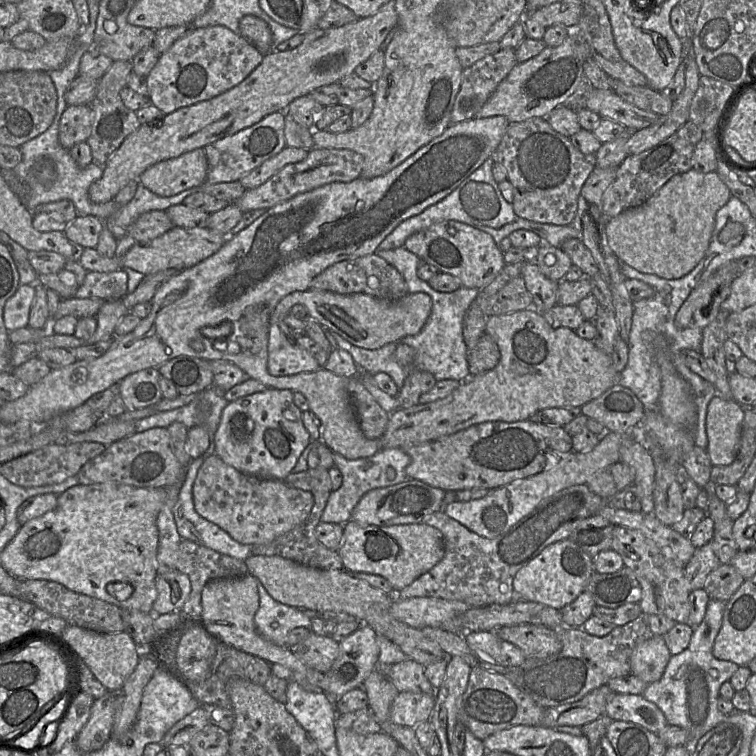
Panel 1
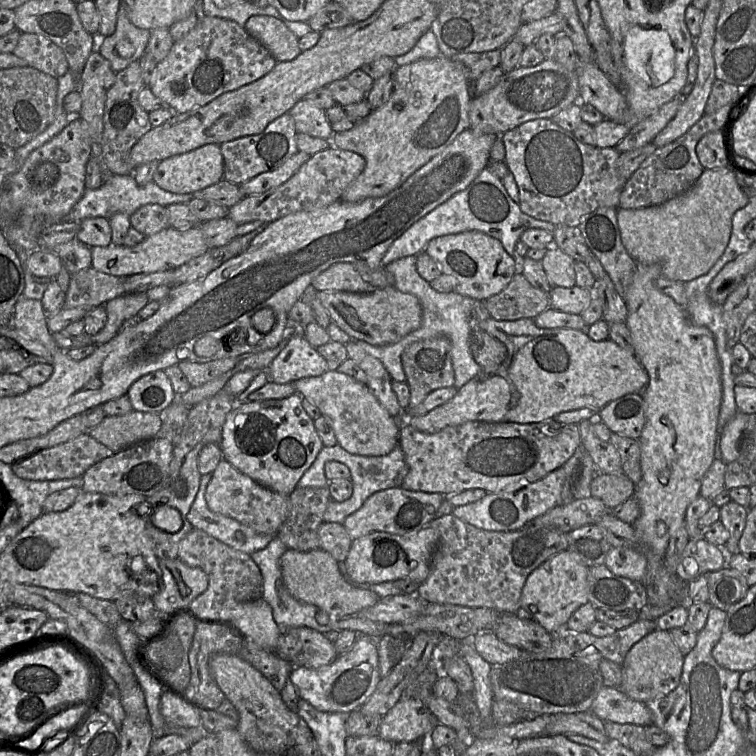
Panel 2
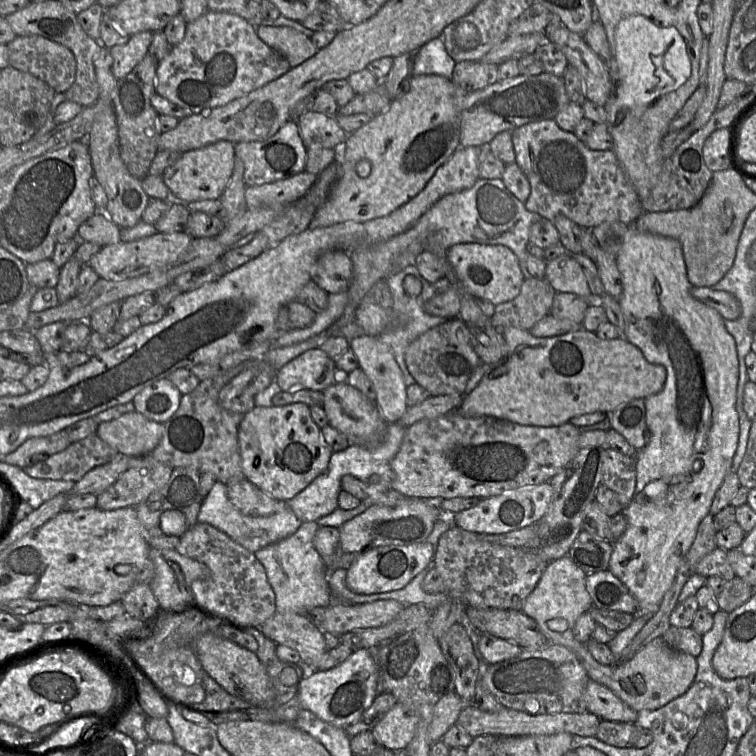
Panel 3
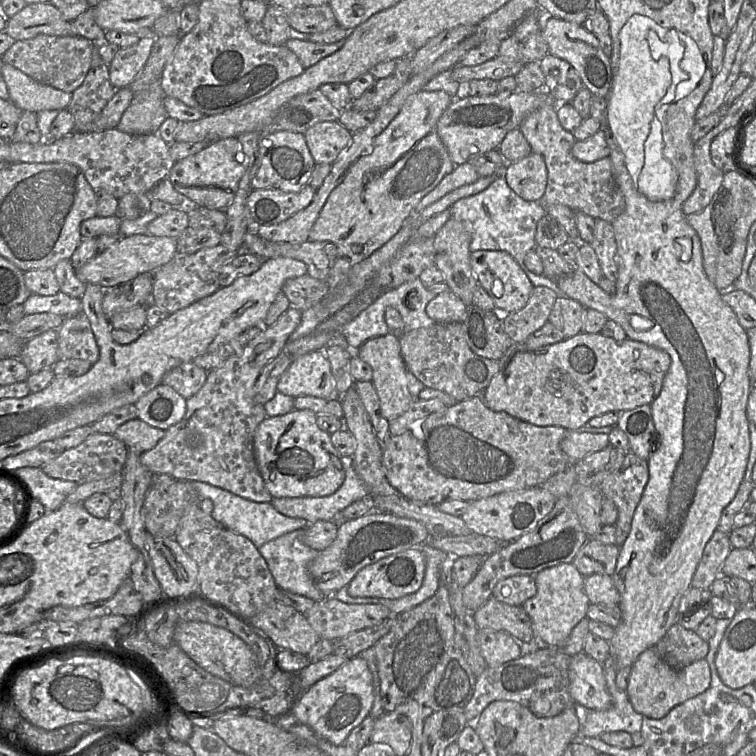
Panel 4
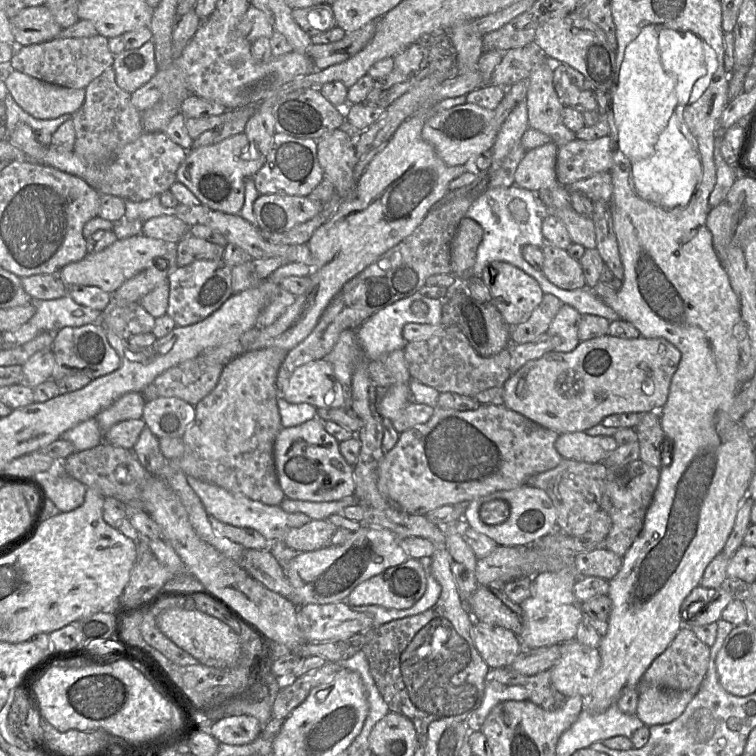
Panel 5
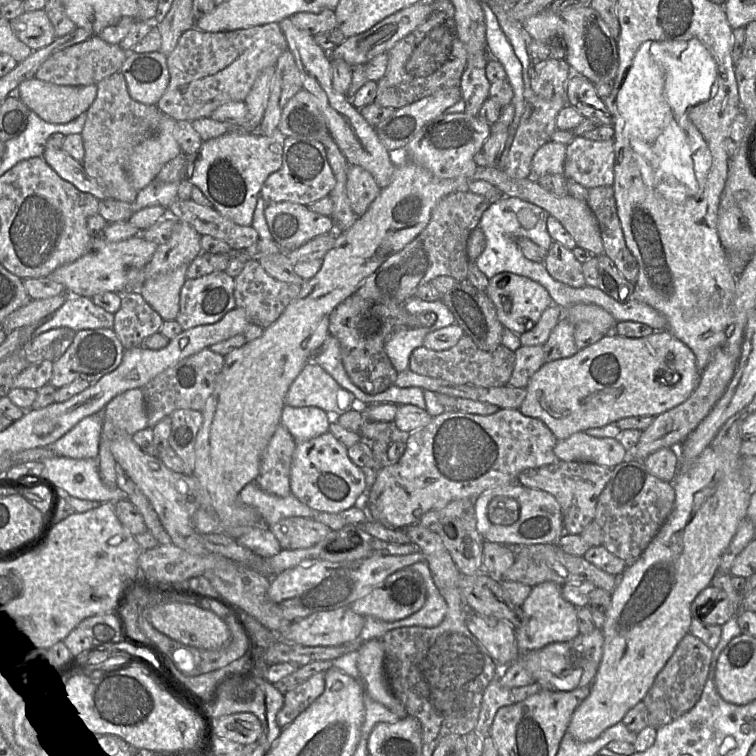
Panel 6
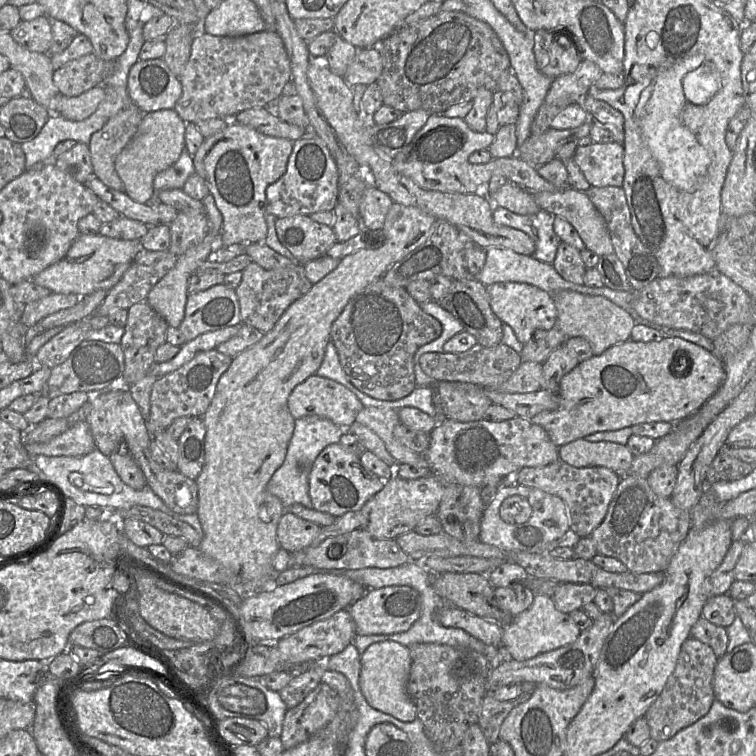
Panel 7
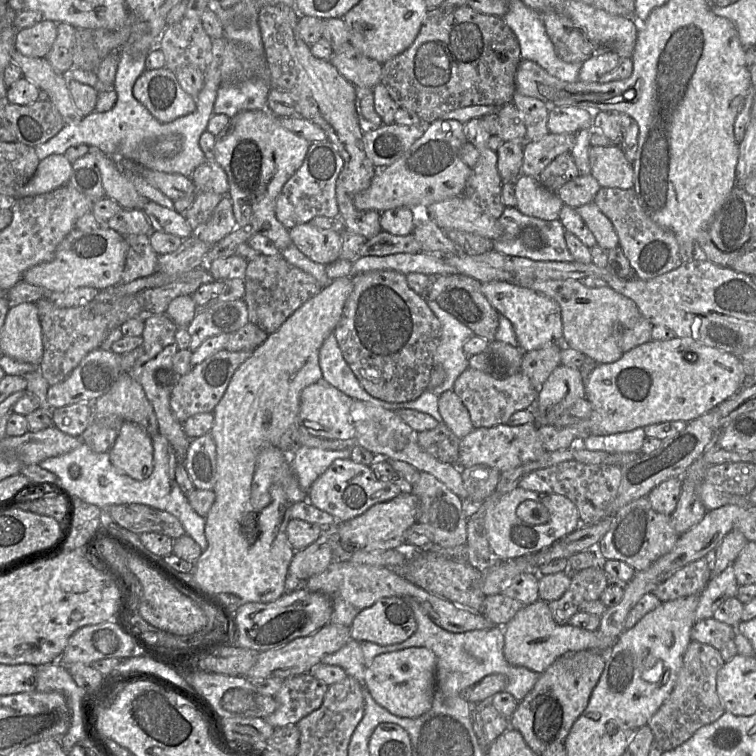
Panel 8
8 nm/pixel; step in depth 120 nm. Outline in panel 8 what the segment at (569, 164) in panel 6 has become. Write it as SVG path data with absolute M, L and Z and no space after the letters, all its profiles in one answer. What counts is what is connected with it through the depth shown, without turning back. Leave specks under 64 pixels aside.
M591 146L589 162L590 174L601 187L620 189L633 187L633 168L620 146Z

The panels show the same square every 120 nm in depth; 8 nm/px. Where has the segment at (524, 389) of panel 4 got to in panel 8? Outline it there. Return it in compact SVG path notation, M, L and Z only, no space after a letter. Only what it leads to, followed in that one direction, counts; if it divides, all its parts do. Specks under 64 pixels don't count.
M675 337L670 340L665 341L650 341L645 344L639 345L634 349L623 353L622 357L613 363L599 364L585 380L585 399L591 404L591 415L588 419L581 421L578 424L567 426L567 427L557 427L553 425L543 425L539 426L539 437L542 441L543 447L546 452L555 452L560 450L566 450L568 448L574 447L579 440L586 439L593 435L610 435L615 433L622 433L634 430L636 428L644 428L645 426L652 424L659 424L662 422L670 421L685 421L687 423L699 418L700 416L706 414L714 407L719 406L724 401L735 396L748 382L748 377L745 371L745 366L740 358L732 353L725 352L710 346L706 346L699 343L691 338L680 338Z

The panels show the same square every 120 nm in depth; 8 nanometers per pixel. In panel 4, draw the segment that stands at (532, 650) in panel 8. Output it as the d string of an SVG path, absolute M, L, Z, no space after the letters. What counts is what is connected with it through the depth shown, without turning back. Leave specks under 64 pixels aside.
M562 563L540 571L534 576L534 579L536 594L521 606L532 622L535 640L544 646L560 646L567 640L573 628L586 617L587 607L590 602L584 591L584 576L572 563Z

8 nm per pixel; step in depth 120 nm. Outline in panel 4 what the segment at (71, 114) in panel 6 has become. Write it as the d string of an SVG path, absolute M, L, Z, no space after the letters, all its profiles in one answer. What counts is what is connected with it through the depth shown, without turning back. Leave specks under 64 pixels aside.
M9 64L3 65L1 76L8 86L10 101L22 111L68 109L72 93L42 84Z

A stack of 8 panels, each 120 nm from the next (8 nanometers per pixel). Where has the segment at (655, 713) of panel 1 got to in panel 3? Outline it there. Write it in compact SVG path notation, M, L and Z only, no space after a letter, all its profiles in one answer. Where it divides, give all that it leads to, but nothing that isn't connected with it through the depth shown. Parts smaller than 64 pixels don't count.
M589 680L584 693L587 711L601 720L636 723L638 712L624 703L606 686Z

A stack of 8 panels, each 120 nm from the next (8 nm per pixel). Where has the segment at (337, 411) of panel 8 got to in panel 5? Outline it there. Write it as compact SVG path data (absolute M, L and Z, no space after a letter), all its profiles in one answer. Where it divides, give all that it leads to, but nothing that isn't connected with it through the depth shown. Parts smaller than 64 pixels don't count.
M324 358L296 368L281 396L289 403L308 403L316 408L346 405L342 385L335 377L332 365Z

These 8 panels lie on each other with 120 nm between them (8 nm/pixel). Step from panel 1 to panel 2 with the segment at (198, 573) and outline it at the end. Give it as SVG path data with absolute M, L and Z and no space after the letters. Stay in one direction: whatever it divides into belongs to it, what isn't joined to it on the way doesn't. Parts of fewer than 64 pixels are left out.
M192 528L180 541L177 558L190 567L202 569L208 576L207 589L189 605L201 618L230 621L239 604L262 598L262 575L251 556L227 546L200 529Z

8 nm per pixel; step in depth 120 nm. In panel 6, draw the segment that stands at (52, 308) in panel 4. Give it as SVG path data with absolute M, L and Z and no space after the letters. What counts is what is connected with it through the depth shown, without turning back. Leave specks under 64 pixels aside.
M68 294L63 305L52 315L42 319L33 337L56 328L77 332L87 329L112 329L113 314L95 305L89 297Z

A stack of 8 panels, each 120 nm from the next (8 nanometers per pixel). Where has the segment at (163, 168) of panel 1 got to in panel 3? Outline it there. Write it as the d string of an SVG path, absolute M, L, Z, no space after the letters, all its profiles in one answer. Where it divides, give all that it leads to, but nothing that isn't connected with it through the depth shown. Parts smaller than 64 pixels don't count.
M222 140L182 153L161 176L175 201L188 205L195 201L220 199L232 176L235 158L234 143Z

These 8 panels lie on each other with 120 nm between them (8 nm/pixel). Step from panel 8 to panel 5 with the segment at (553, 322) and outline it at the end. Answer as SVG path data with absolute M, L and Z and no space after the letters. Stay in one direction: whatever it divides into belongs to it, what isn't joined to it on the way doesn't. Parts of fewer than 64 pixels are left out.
M494 261L481 276L505 322L514 327L529 319L541 303L544 292L538 282L514 265Z

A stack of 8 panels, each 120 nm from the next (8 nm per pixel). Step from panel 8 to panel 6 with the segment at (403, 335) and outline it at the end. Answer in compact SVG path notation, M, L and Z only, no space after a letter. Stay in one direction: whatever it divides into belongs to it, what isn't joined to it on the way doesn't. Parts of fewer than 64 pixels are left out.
M352 295L331 313L329 335L339 342L341 362L352 383L362 392L376 395L393 386L398 375L385 352L386 340L399 330L431 326L435 321L434 313L414 315L405 309L404 303L378 303Z

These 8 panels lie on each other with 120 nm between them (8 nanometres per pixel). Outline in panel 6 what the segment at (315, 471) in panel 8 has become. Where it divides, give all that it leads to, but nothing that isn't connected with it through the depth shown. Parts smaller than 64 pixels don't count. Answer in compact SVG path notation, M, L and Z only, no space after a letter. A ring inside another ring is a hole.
M285 405L282 410L282 424L289 431L291 436L298 442L303 442L329 432L330 423L334 421L330 414L318 407L291 407ZM256 482L248 483L242 488L239 498L260 513L263 526L266 527L289 517L312 518L315 513L293 494L276 496L261 489Z

